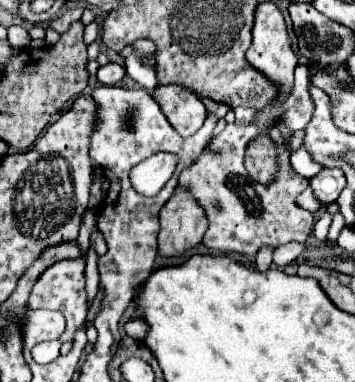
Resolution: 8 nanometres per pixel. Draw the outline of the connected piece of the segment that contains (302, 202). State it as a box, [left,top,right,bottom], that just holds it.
[298,187,322,213]

